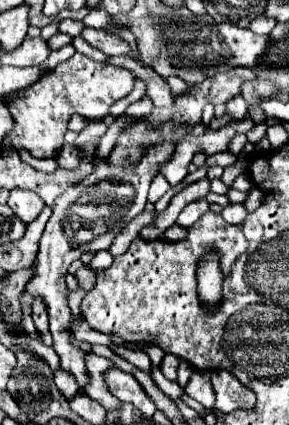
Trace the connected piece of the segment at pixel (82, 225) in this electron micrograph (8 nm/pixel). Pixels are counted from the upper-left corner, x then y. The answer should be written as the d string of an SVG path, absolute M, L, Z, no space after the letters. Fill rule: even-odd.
M80 182L67 189L61 194L53 205L53 215L49 217L49 223L45 225L45 231L41 235L41 243L39 243L39 253L37 253L37 259L31 267L33 271L33 277L29 279L29 283L25 285L25 291L29 295L41 295L47 303L47 311L49 311L49 325L51 325L51 333L53 333L53 341L55 341L55 351L61 359L61 367L71 371L77 379L77 383L83 387L85 381L87 381L87 373L85 373L85 353L77 347L73 347L69 343L69 337L71 337L71 331L69 331L69 323L71 323L71 309L67 307L67 285L65 285L65 275L67 275L67 267L79 259L85 251L99 251L99 249L107 249L113 241L113 237L117 235L117 231L109 229L101 233L101 223L99 223L99 217L91 219L87 215L75 215L73 219L71 217L65 217L69 210L69 207L74 203L78 203L78 198L82 195L82 189L92 184L80 184ZM66 212L66 213L65 213Z

